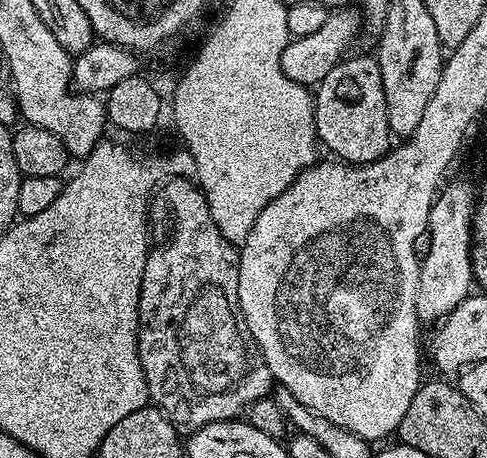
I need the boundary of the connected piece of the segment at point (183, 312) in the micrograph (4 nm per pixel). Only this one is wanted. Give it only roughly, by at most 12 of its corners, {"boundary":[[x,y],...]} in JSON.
{"boundary":[[191,179],[148,201],[136,345],[177,429],[274,387]]}

